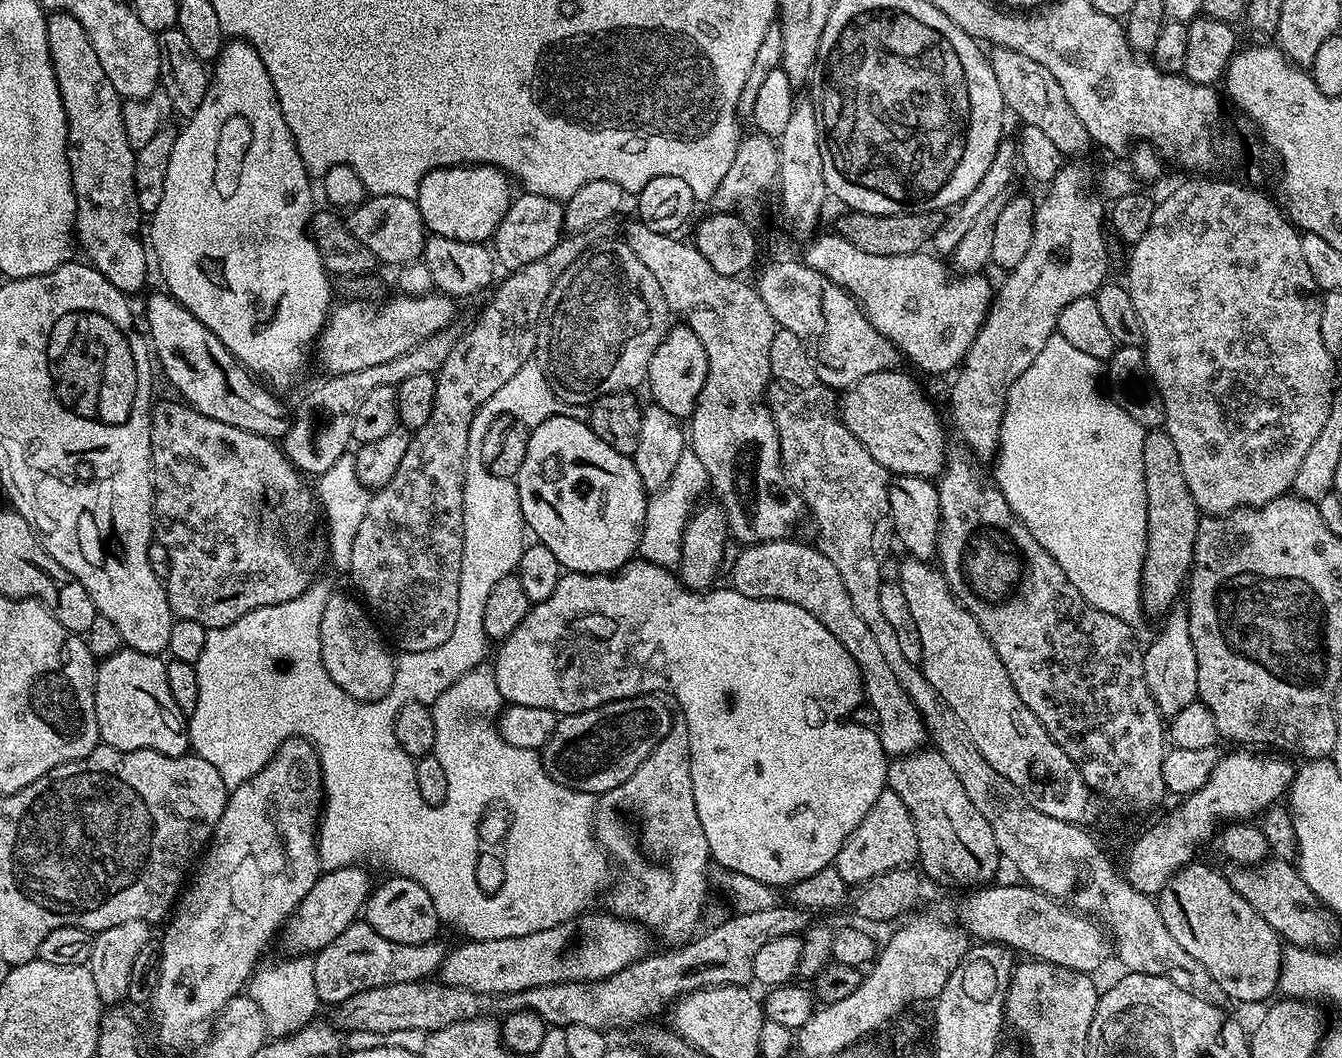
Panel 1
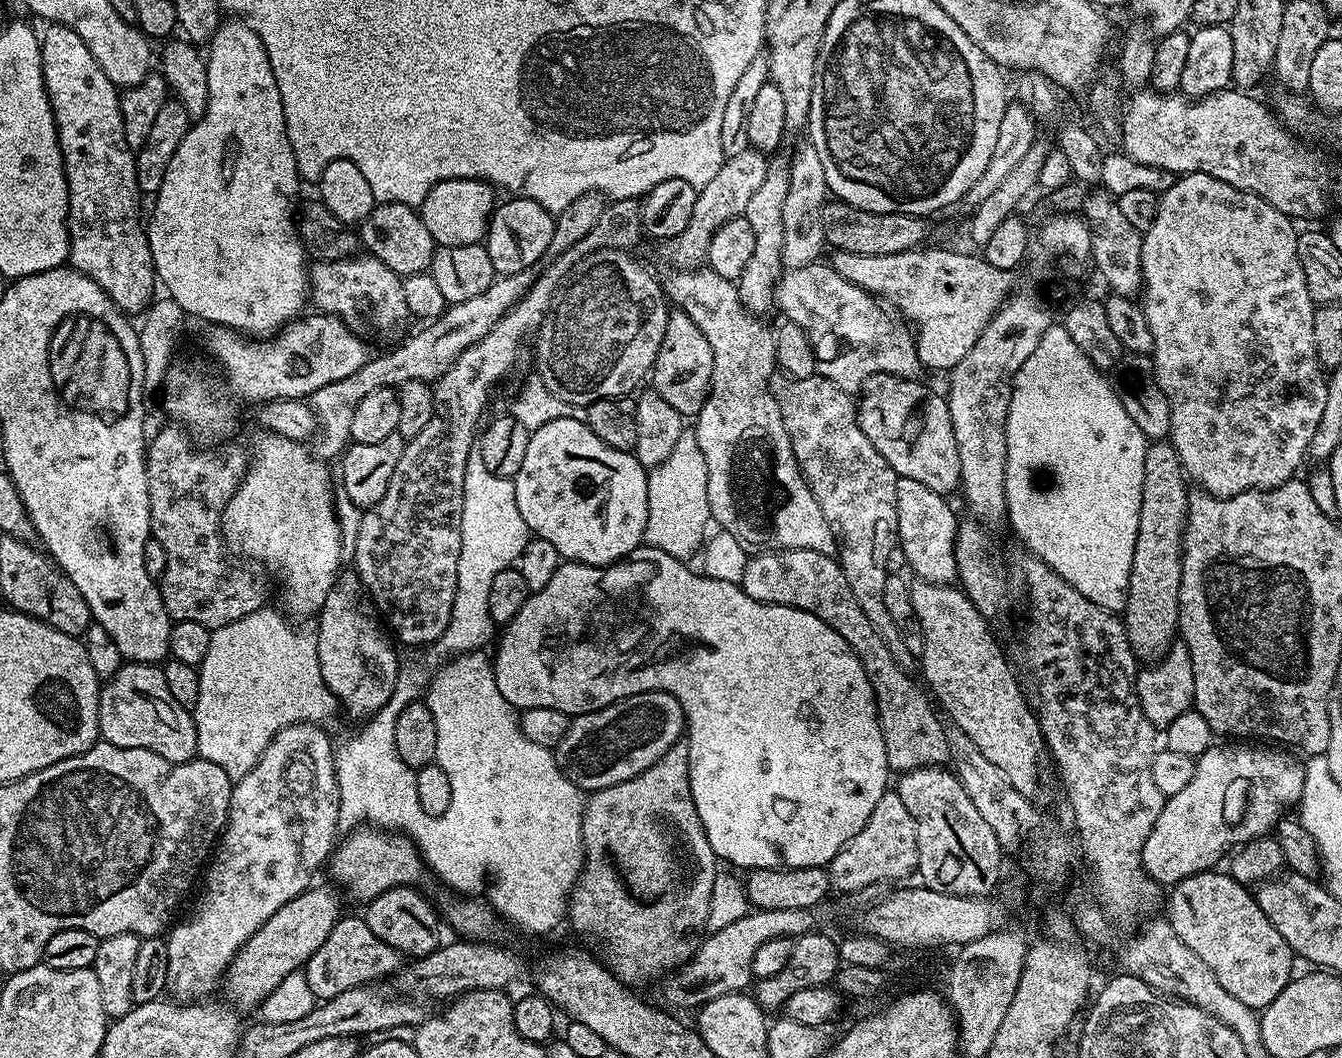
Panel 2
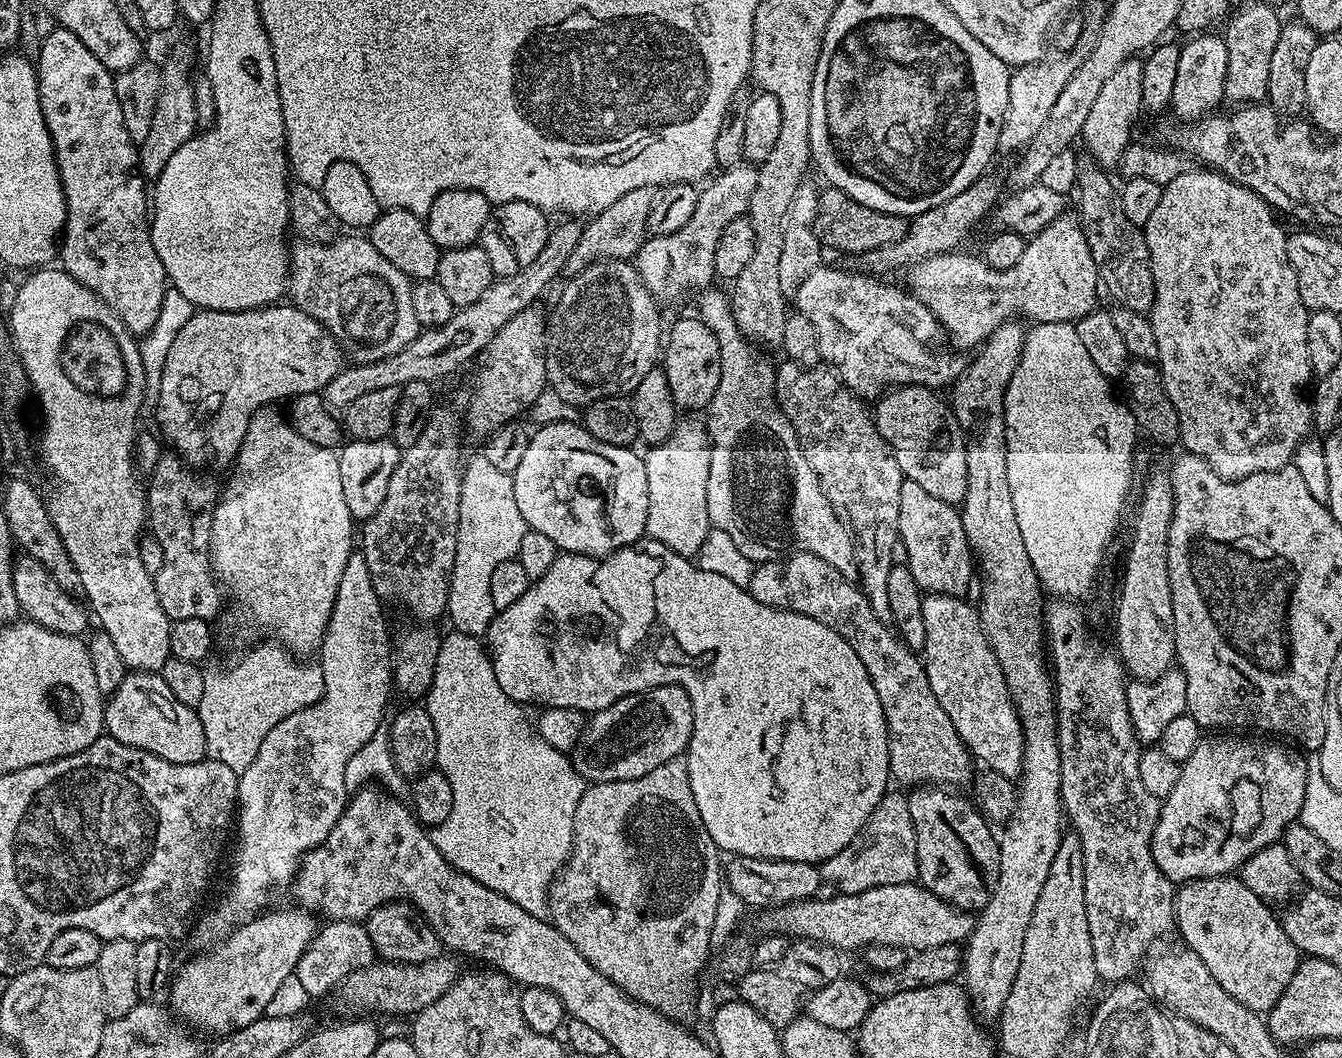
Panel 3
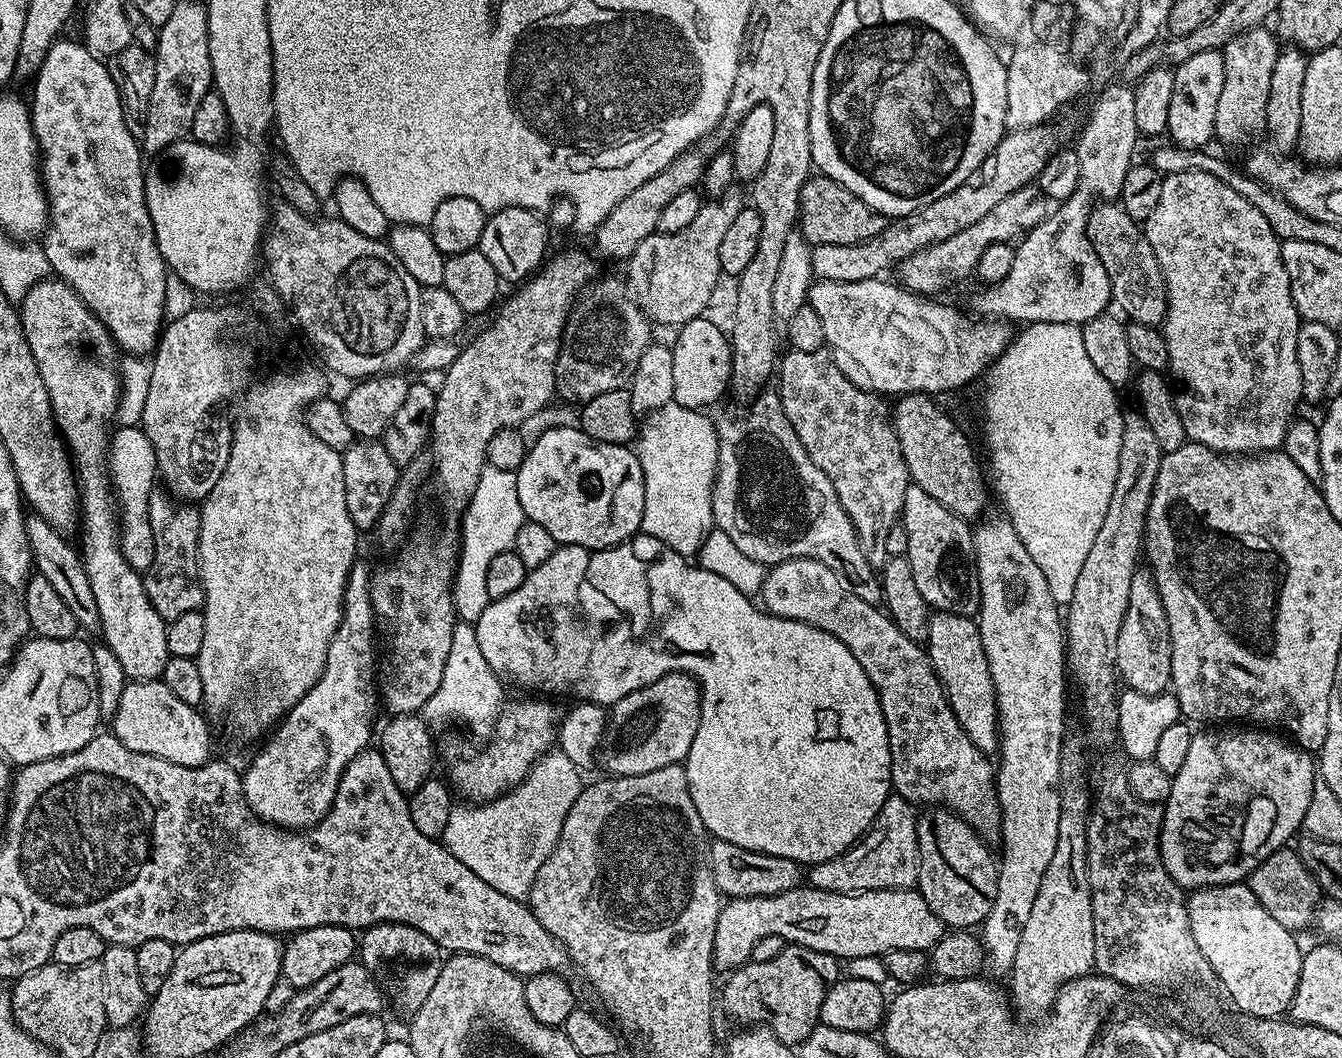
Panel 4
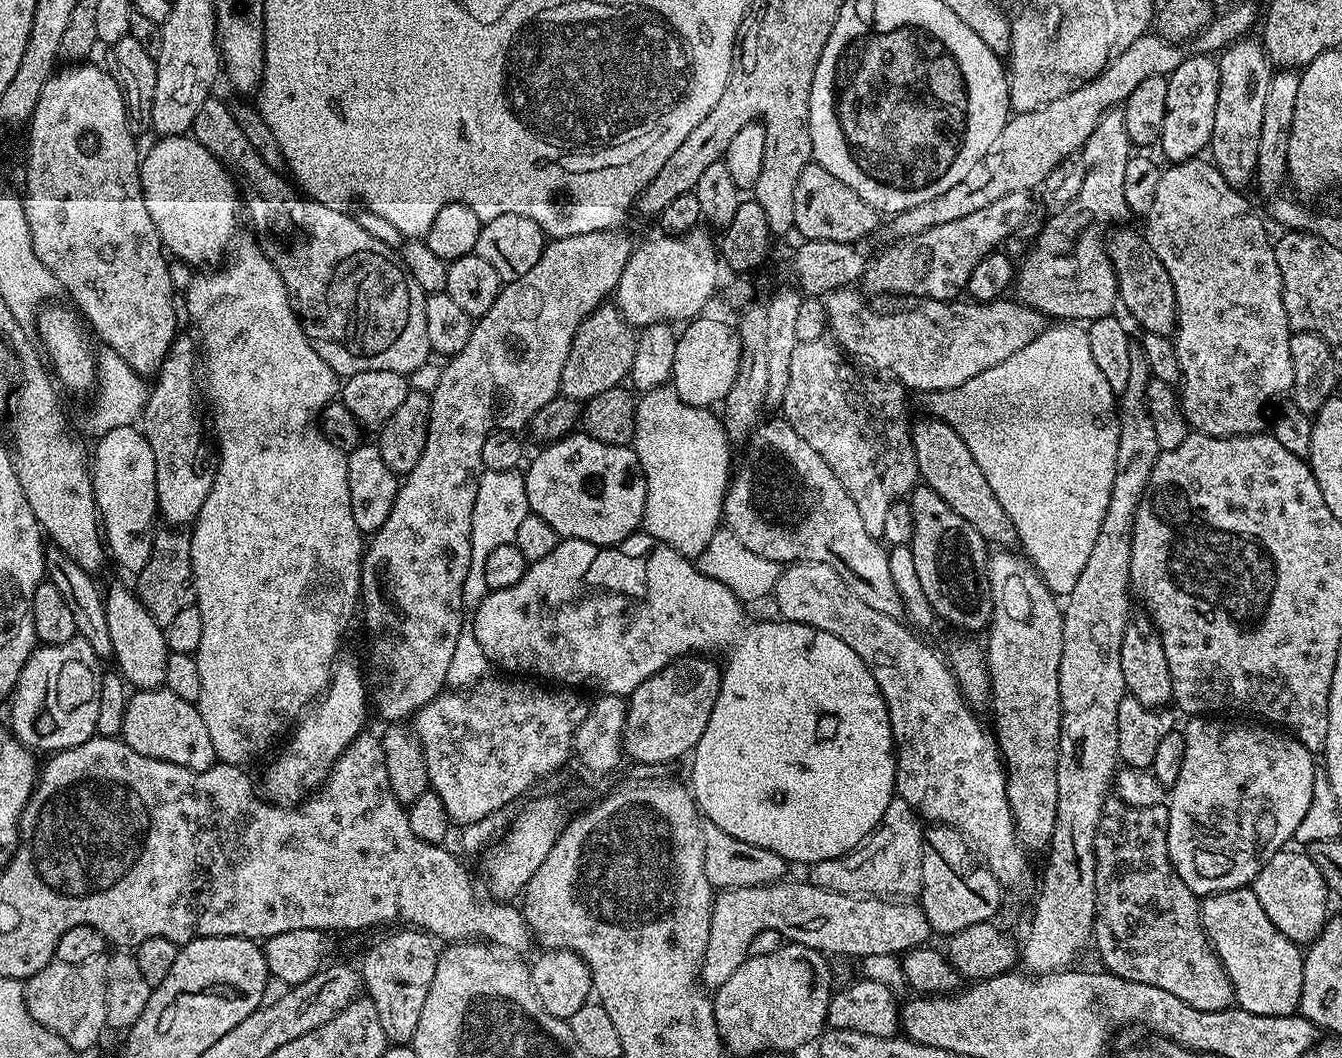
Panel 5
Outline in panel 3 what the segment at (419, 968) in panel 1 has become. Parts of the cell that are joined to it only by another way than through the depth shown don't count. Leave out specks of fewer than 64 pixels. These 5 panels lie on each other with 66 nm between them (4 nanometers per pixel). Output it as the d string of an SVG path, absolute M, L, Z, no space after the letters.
M334 920L325 923L317 931L316 937L312 939L302 958L298 958L294 974L298 982L302 982L302 990L306 990L310 998L316 998L326 995L328 991L329 995L339 988L340 983L351 972L370 966L376 959L377 954L370 942L370 934L365 930L363 923L354 920Z

